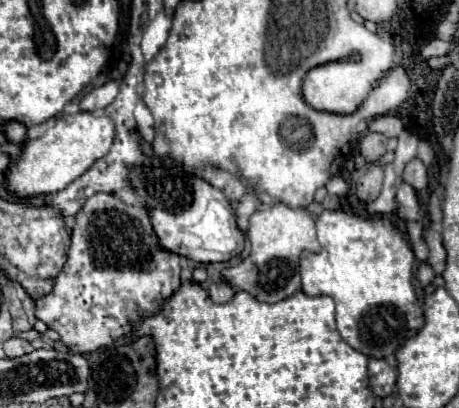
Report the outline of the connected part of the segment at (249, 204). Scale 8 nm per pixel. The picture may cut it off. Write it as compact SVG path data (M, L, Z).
M252 195L242 197L242 199L240 199L240 205L236 205L238 225L240 225L240 229L244 229L244 233L246 233L246 229L248 229L248 217L256 211L256 207L258 207L258 199L252 197Z

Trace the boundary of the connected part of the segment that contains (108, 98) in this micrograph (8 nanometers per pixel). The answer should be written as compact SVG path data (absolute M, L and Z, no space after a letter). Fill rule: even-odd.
M106 81L104 85L94 87L94 89L90 89L90 91L84 95L84 99L82 99L82 103L80 103L80 109L82 109L82 111L104 109L106 105L110 105L110 103L116 99L118 91L120 91L120 81Z

